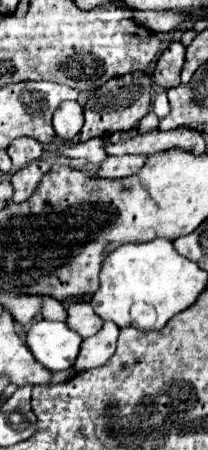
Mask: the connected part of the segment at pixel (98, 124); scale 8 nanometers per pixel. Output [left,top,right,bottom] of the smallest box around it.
[81,71,153,141]

